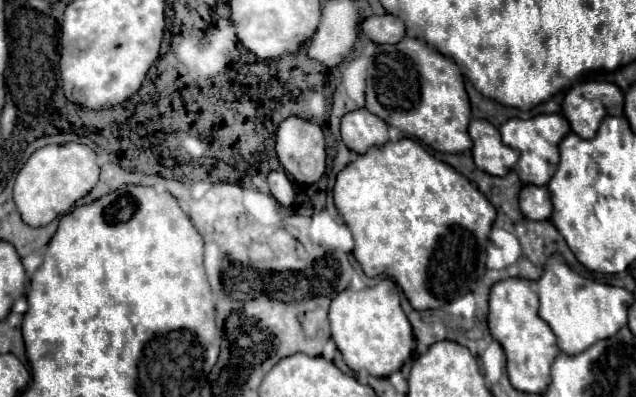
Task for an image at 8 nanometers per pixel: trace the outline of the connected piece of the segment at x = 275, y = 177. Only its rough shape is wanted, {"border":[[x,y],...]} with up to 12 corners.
{"border":[[282,167],[270,171],[270,193],[284,207],[294,203],[294,187]]}

